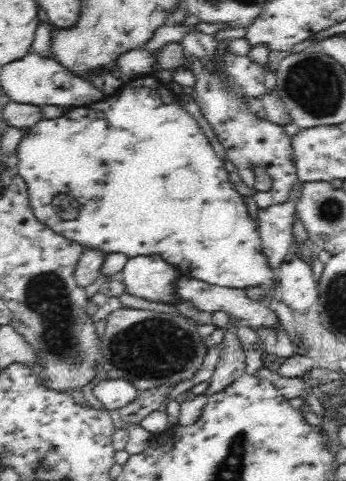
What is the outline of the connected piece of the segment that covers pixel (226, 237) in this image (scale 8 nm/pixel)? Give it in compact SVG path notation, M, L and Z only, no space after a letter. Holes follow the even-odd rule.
M138 76L125 83L120 91L109 95L99 103L85 106L83 109L71 111L69 117L60 116L51 121L39 121L37 125L29 126L22 135L17 147L18 175L23 176L29 184L29 195L32 196L32 206L42 222L48 223L53 230L69 239L83 244L87 248L101 251L125 253L129 258L137 255L161 255L165 260L179 267L188 278L197 278L201 281L223 287L235 287L239 289L259 288L263 291L278 292L280 287L277 278L278 269L271 264L265 254L265 248L255 219L249 215L246 200L231 184L231 174L225 170L224 161L215 153L207 135L197 125L195 118L187 110L181 107L180 93L171 89L169 85L163 85L157 77ZM57 192L71 194L80 203L79 217L75 221L63 221L57 215L52 205L52 197Z

